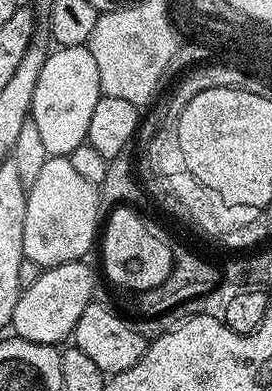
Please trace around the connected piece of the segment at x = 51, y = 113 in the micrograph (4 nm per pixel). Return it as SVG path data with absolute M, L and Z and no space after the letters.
M86 45L61 47L48 54L45 69L41 69L41 77L37 77L37 89L33 89L31 106L31 119L37 121L48 156L69 157L73 149L86 143L89 120L100 97L97 65Z

